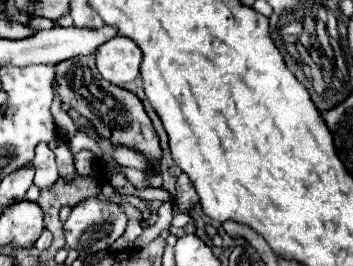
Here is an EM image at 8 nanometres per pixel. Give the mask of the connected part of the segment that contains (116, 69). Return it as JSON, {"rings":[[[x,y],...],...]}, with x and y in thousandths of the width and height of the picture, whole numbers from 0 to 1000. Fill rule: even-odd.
{"rings":[[[326,135],[275,180],[275,263],[331,323],[377,308],[394,286],[399,180],[354,135]]]}

